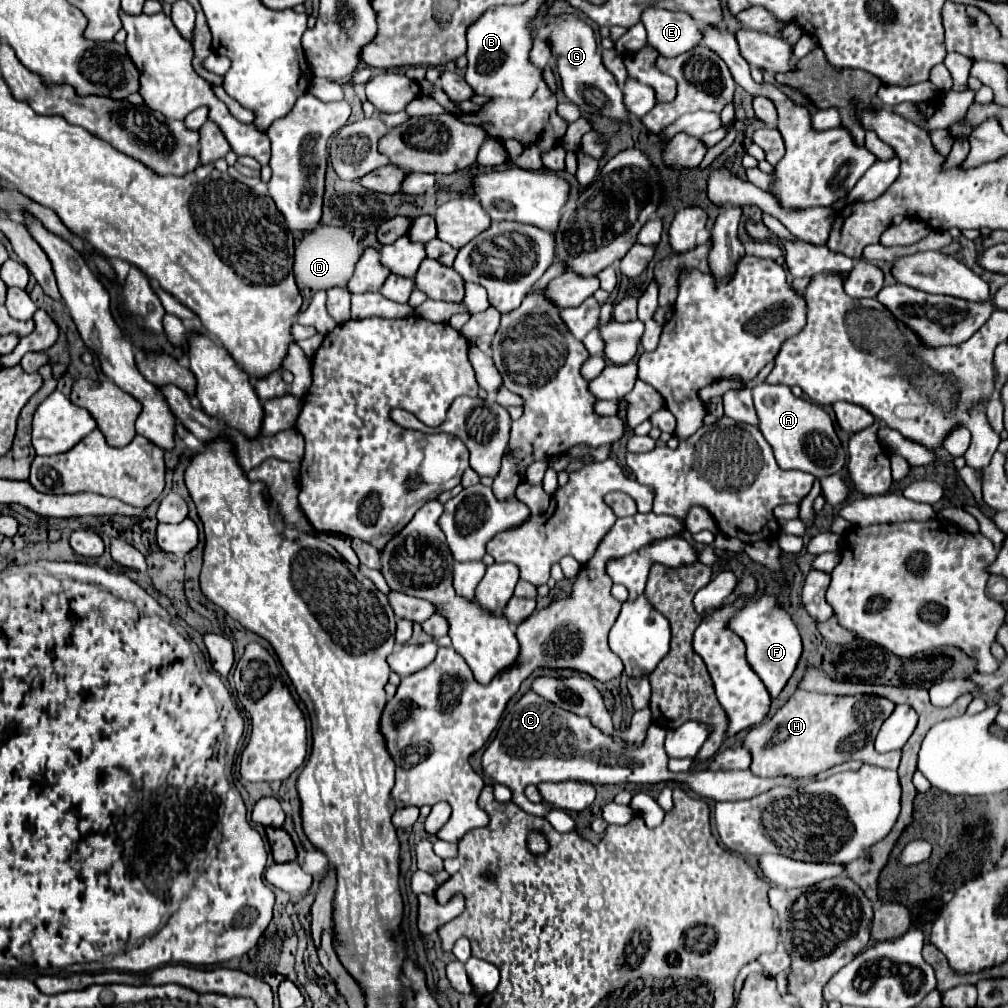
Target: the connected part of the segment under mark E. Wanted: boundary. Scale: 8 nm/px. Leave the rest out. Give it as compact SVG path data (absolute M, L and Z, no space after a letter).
M646 8L642 24L648 32L648 44L662 56L678 56L702 40L696 20L686 12Z

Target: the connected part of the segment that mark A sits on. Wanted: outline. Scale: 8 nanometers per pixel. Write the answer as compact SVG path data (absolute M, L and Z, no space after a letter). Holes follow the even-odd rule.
M756 384L752 388L754 394L754 406L760 418L760 432L764 434L764 438L770 442L770 446L774 448L774 456L776 462L782 470L802 470L802 472L810 472L812 476L816 476L818 480L824 476L832 476L838 474L844 464L844 450L842 444L834 432L834 424L830 420L830 416L814 402L796 398L788 386L770 386L770 384ZM814 434L822 434L830 440L830 444L826 444L826 450L822 454L810 454L808 452L808 438Z

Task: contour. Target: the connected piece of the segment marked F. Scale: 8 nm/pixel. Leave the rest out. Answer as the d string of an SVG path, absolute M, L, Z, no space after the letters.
M762 594L762 596L758 596L758 600L750 602L750 604L746 602L742 608L738 608L738 612L728 620L726 626L736 636L740 636L740 640L746 646L746 660L748 660L750 668L758 674L758 678L766 686L768 694L772 698L776 698L782 692L782 688L786 686L788 678L794 674L796 664L802 654L802 640L800 640L798 628L796 628L794 620L790 618L790 614L780 608L776 596Z

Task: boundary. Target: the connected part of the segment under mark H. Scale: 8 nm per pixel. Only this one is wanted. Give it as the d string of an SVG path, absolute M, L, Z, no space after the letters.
M796 690L772 718L746 732L742 746L750 750L750 770L760 778L788 776L800 780L848 760L896 770L900 752L880 754L874 750L874 738L892 710L894 704L878 696L830 696Z

